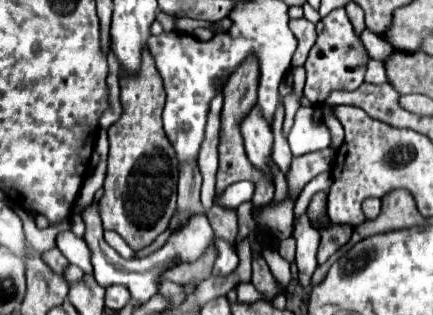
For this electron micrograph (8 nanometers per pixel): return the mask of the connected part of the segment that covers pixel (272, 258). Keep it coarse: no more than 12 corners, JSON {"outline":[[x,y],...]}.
{"outline":[[264,250],[278,284],[278,294],[284,294],[284,286],[292,280],[290,264],[282,260],[278,250]]}

